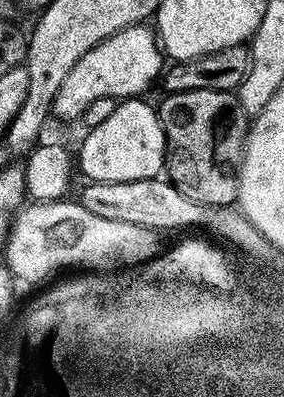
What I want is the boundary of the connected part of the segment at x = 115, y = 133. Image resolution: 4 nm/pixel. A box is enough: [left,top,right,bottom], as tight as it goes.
[78,99,164,182]

